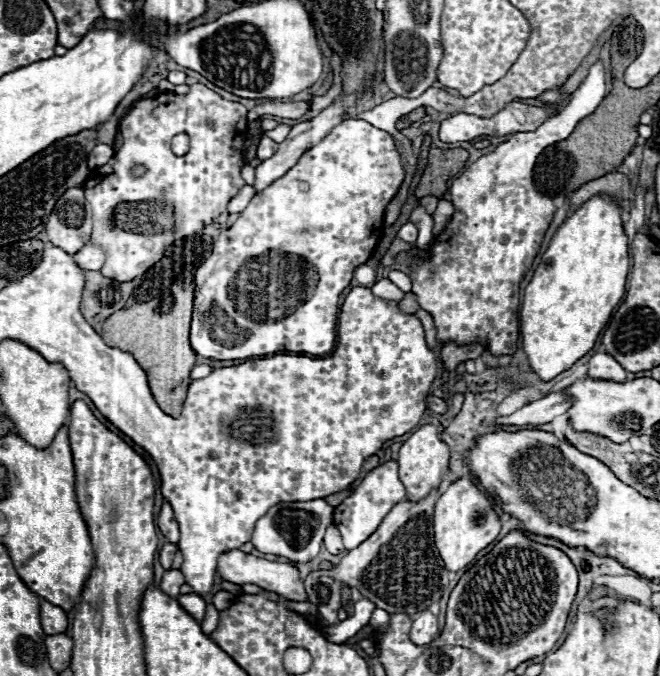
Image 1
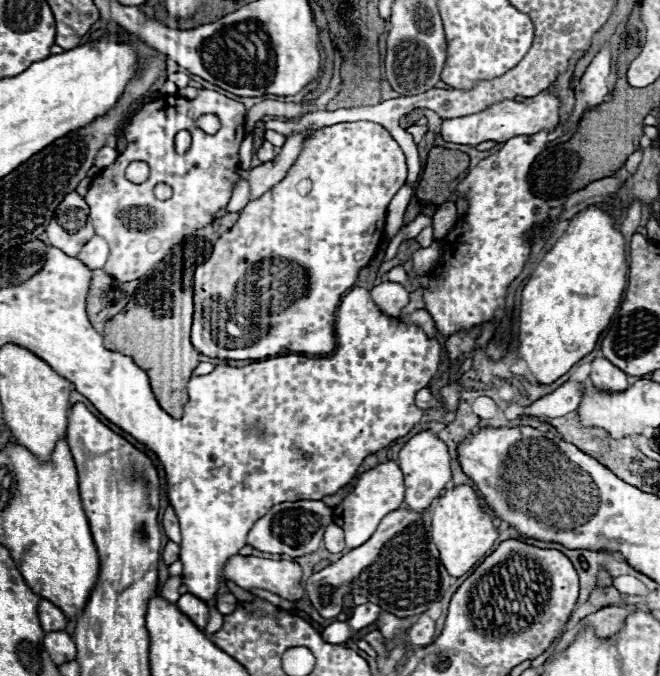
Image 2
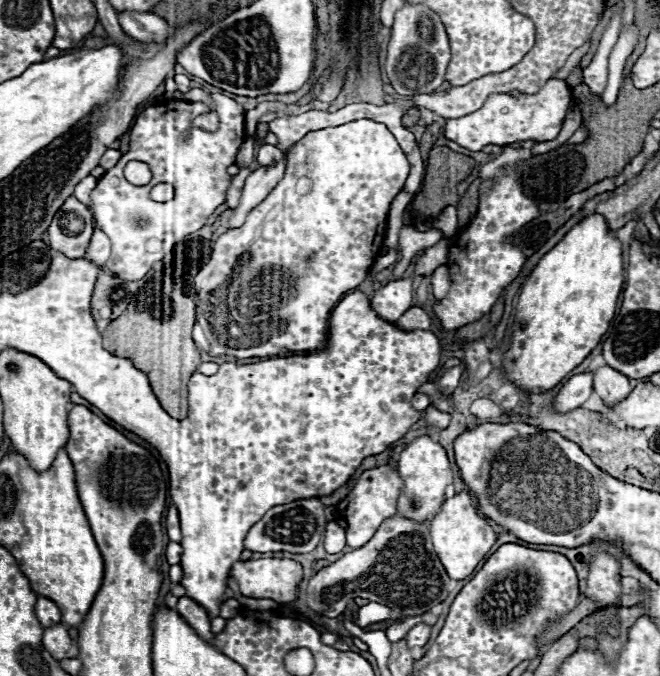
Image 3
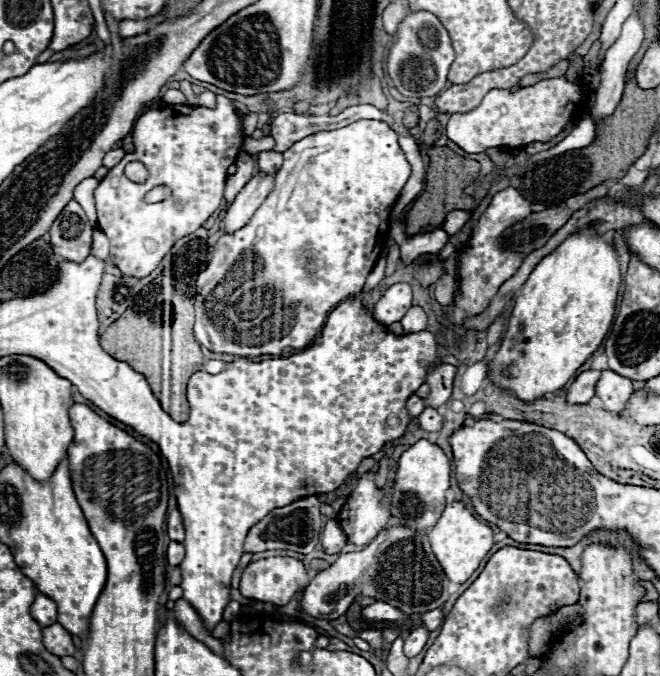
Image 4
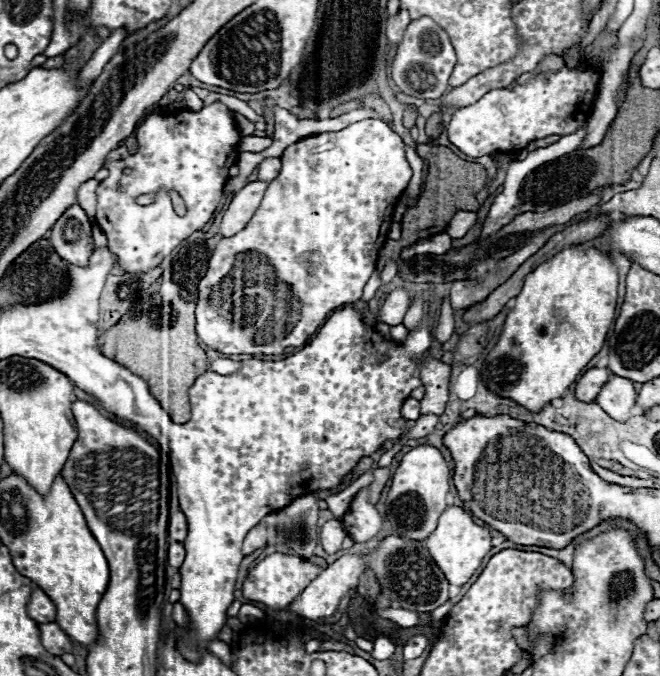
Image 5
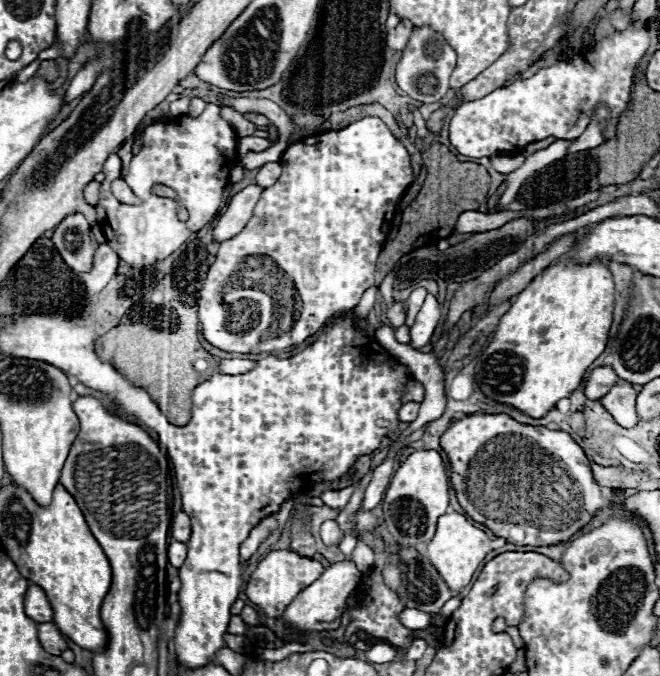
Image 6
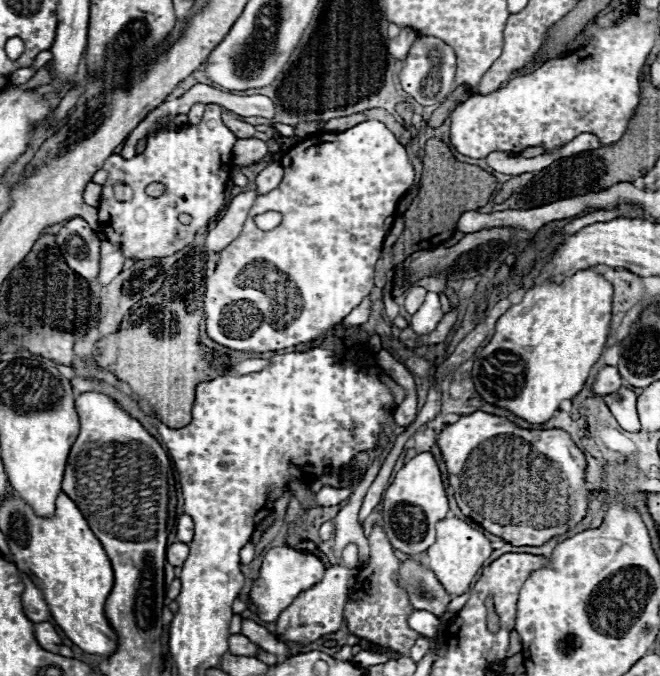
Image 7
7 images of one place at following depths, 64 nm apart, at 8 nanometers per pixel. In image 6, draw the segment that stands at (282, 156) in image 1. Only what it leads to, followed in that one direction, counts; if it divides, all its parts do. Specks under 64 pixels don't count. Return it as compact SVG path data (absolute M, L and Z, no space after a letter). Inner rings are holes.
M246 186L236 196L232 196L226 212L220 216L216 228L212 230L212 242L226 242L228 238L234 238L240 234L240 230L246 226L248 218L252 218L252 210L256 202L260 200L262 188L260 186Z

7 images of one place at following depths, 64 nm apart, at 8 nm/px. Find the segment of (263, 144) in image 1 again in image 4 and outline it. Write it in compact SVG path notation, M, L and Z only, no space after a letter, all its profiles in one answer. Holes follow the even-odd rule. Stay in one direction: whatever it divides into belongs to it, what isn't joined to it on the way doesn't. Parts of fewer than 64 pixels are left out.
M260 152L258 154L258 168L262 174L276 174L280 166L282 166L280 152Z

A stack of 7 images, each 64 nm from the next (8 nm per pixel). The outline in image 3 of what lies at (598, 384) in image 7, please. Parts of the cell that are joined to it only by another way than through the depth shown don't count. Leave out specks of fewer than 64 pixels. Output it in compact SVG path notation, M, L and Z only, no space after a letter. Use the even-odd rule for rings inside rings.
M594 372L572 376L554 400L556 410L566 412L566 410L574 410L574 408L582 406L588 400L588 396L592 394L592 380L594 380Z

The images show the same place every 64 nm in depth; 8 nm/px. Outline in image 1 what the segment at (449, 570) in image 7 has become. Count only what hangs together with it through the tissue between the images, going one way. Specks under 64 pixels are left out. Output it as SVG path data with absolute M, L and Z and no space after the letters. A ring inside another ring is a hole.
M462 478L458 482L452 482L448 490L438 498L434 508L434 542L450 572L466 570L474 562L476 554L484 550L490 542L494 542L498 534L500 520L492 500L486 496L486 492L478 490L470 480Z

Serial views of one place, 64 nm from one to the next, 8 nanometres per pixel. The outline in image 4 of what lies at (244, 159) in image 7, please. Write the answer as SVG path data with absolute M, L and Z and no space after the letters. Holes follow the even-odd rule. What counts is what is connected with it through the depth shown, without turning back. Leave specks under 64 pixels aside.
M248 136L248 138L244 140L242 150L248 152L248 154L260 154L260 150L272 150L272 146L274 146L272 136L266 136L266 138L250 138L250 136Z

